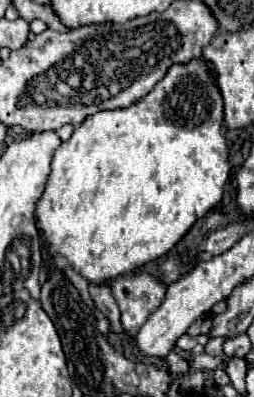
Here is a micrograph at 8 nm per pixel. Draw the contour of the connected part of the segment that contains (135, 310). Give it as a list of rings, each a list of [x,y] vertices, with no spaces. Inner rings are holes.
[[[129,274],[117,278],[111,290],[121,310],[123,330],[133,342],[141,326],[165,300],[165,288],[149,274]]]

